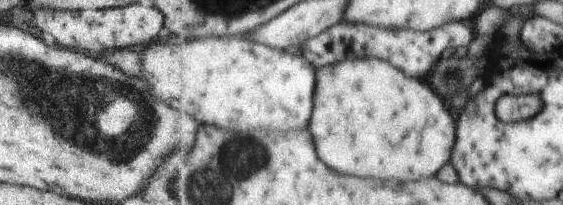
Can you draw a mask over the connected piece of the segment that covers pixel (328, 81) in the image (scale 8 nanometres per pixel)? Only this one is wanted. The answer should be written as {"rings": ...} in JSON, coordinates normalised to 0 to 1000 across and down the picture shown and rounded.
{"rings":[[[623,288],[606,317],[572,327],[561,346],[561,415],[560,541],[549,639],[556,649],[570,785],[588,824],[634,863],[741,883],[769,863],[801,776],[812,629],[790,502],[762,415],[723,376],[694,307],[677,288]]]}

